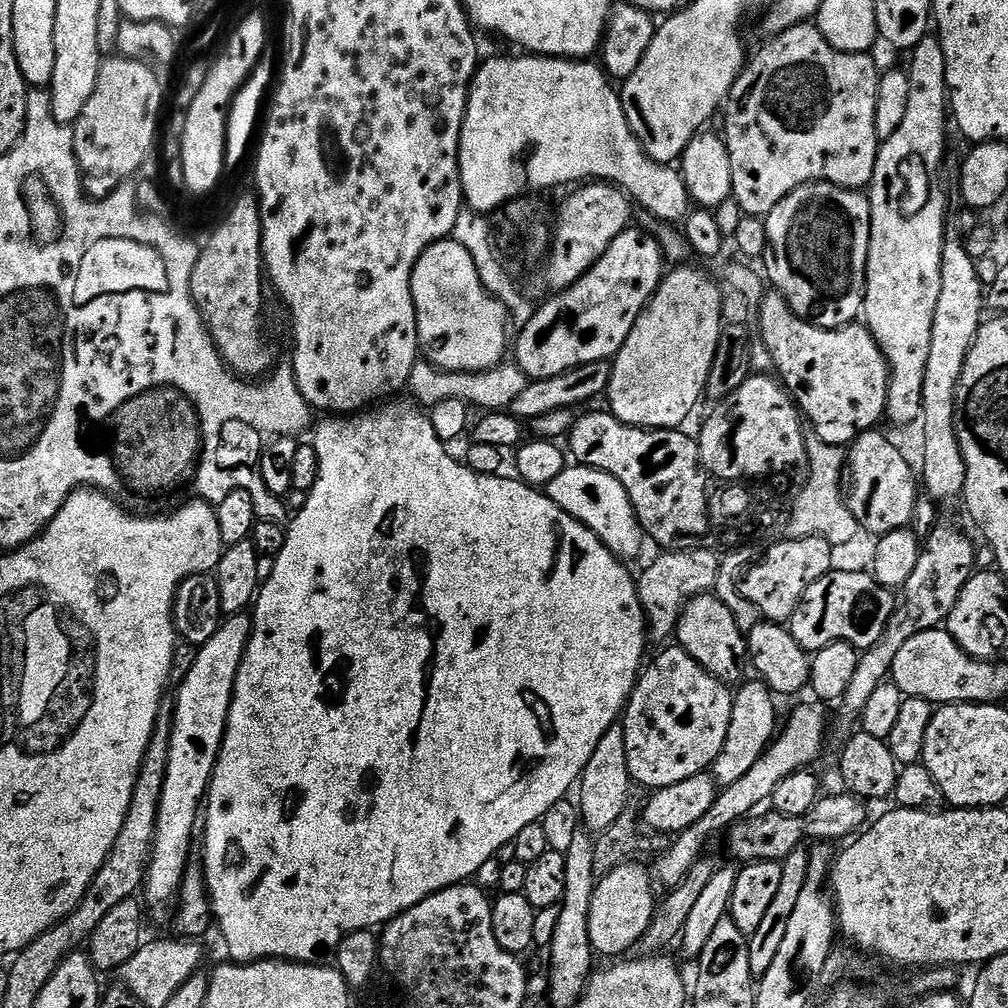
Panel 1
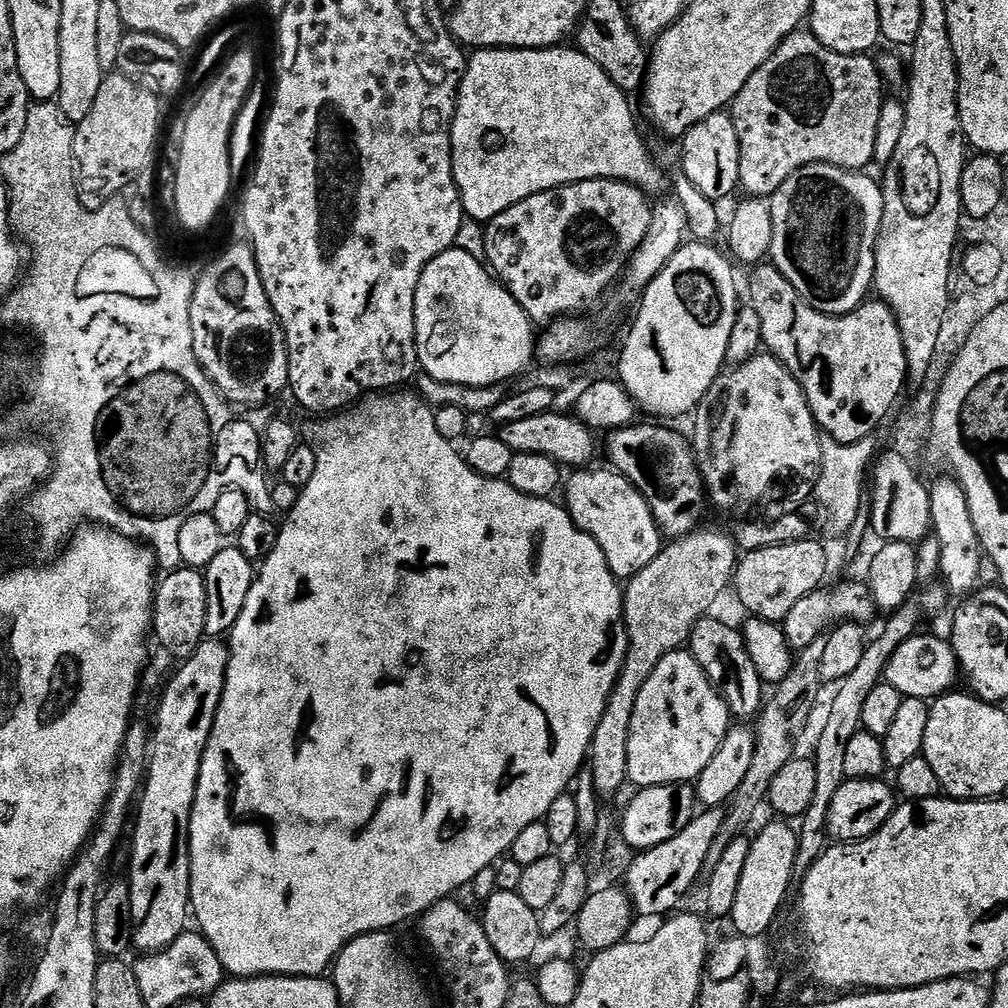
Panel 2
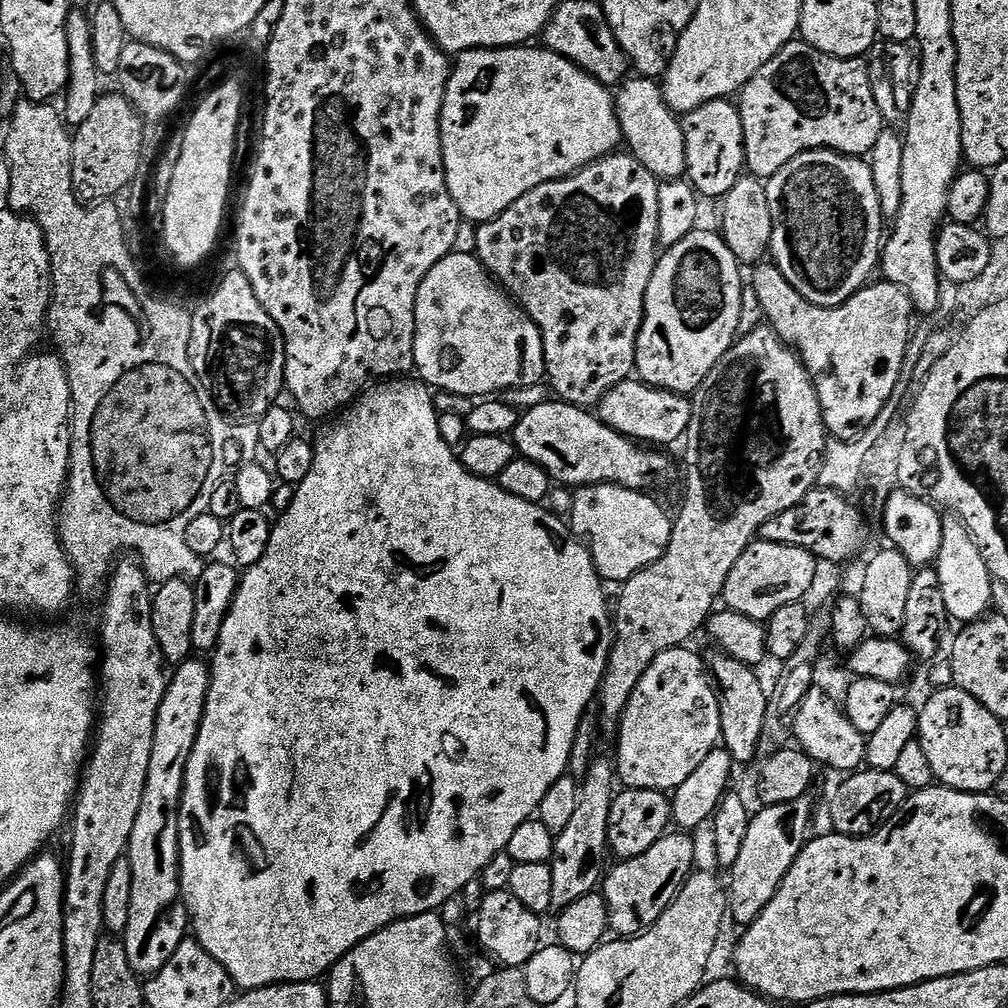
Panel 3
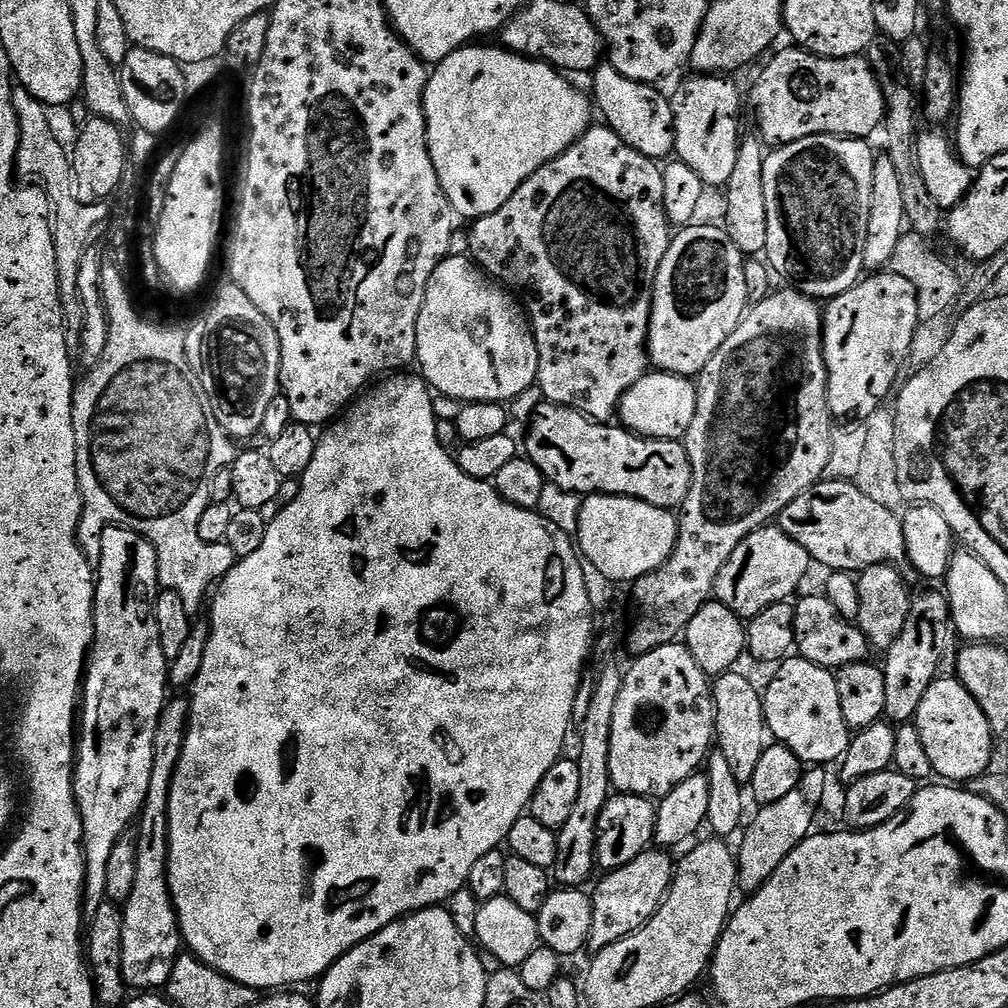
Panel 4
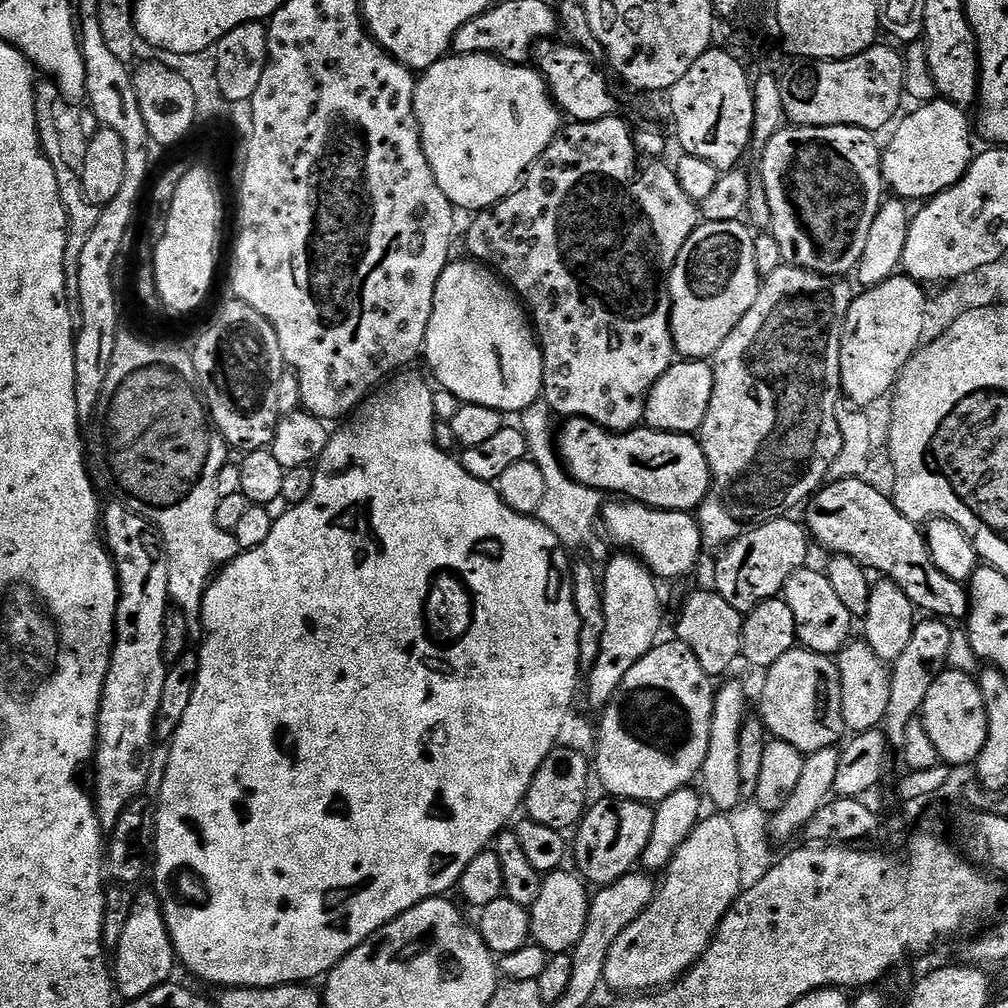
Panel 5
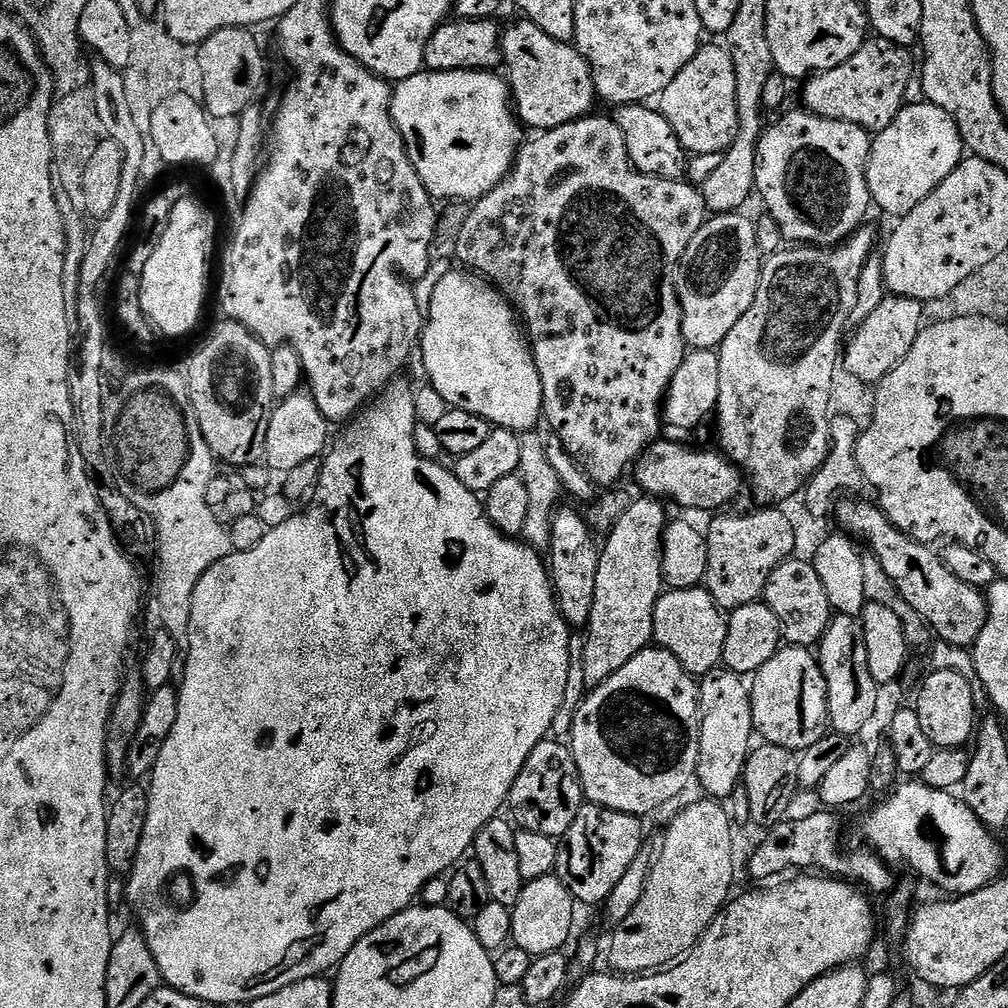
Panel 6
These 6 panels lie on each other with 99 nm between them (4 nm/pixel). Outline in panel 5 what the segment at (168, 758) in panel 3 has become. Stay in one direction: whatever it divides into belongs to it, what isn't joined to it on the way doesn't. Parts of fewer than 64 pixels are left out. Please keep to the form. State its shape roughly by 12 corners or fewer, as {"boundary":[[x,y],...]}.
{"boundary":[[152,890],[133,899],[114,949],[127,1001],[167,983],[177,964]]}

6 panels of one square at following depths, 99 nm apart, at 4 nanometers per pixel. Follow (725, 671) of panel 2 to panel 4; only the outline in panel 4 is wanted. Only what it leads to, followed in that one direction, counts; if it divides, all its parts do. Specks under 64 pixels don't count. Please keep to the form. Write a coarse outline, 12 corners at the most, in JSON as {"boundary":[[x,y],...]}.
{"boundary":[[740,670],[711,687],[718,751],[751,785],[770,740],[761,689]]}

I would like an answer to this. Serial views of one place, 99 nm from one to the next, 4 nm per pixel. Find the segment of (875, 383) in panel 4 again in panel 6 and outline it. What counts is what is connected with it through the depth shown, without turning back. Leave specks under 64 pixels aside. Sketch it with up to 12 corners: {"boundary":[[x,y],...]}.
{"boundary":[[911,294],[885,295],[851,333],[843,363],[879,382],[923,326]]}

